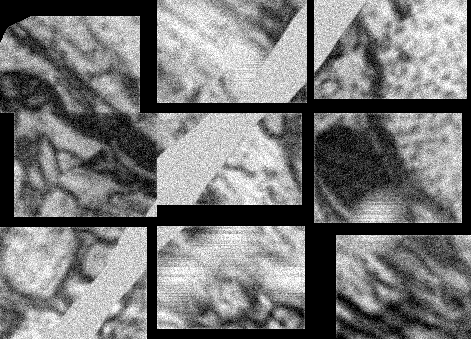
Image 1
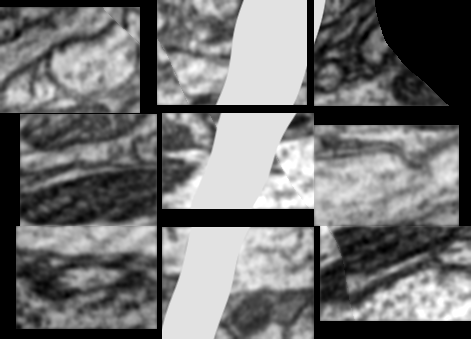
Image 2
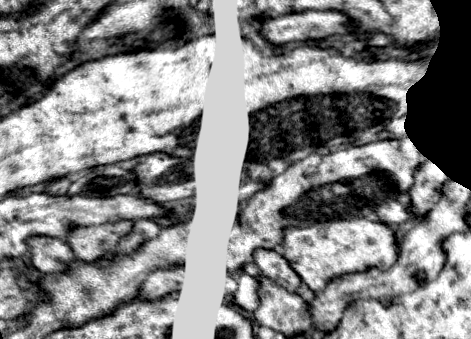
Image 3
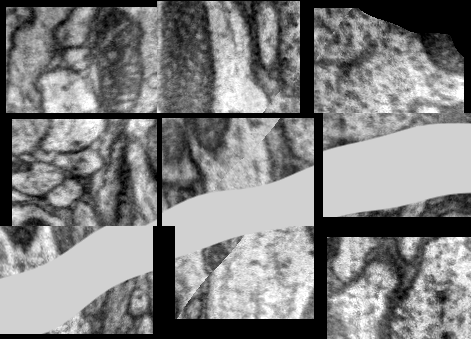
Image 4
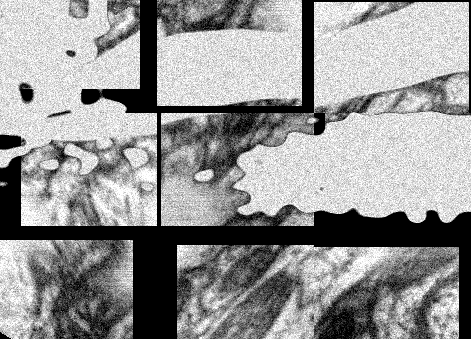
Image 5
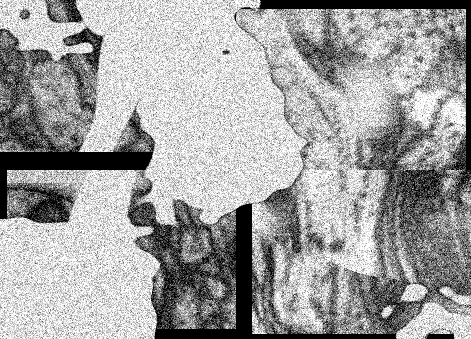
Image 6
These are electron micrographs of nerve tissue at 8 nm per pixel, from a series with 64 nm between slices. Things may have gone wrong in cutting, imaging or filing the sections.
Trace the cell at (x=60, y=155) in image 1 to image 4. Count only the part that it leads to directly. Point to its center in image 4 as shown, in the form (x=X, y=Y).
(x=75, y=57)

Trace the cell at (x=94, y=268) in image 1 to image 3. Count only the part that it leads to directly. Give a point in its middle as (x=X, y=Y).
(x=272, y=265)

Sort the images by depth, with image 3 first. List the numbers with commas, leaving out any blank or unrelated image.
3, 4, 2, 5, 6, 1

